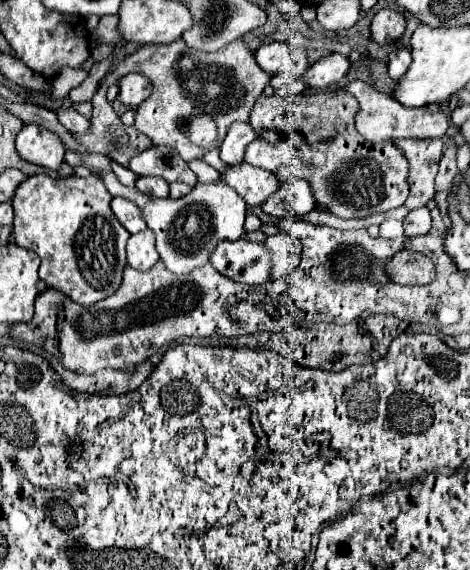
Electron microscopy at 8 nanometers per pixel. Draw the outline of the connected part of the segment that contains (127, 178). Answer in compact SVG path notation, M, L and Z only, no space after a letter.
M110 161L113 172L117 175L120 182L126 186L134 186L137 180L137 176L130 171L130 169L125 168L115 161Z

